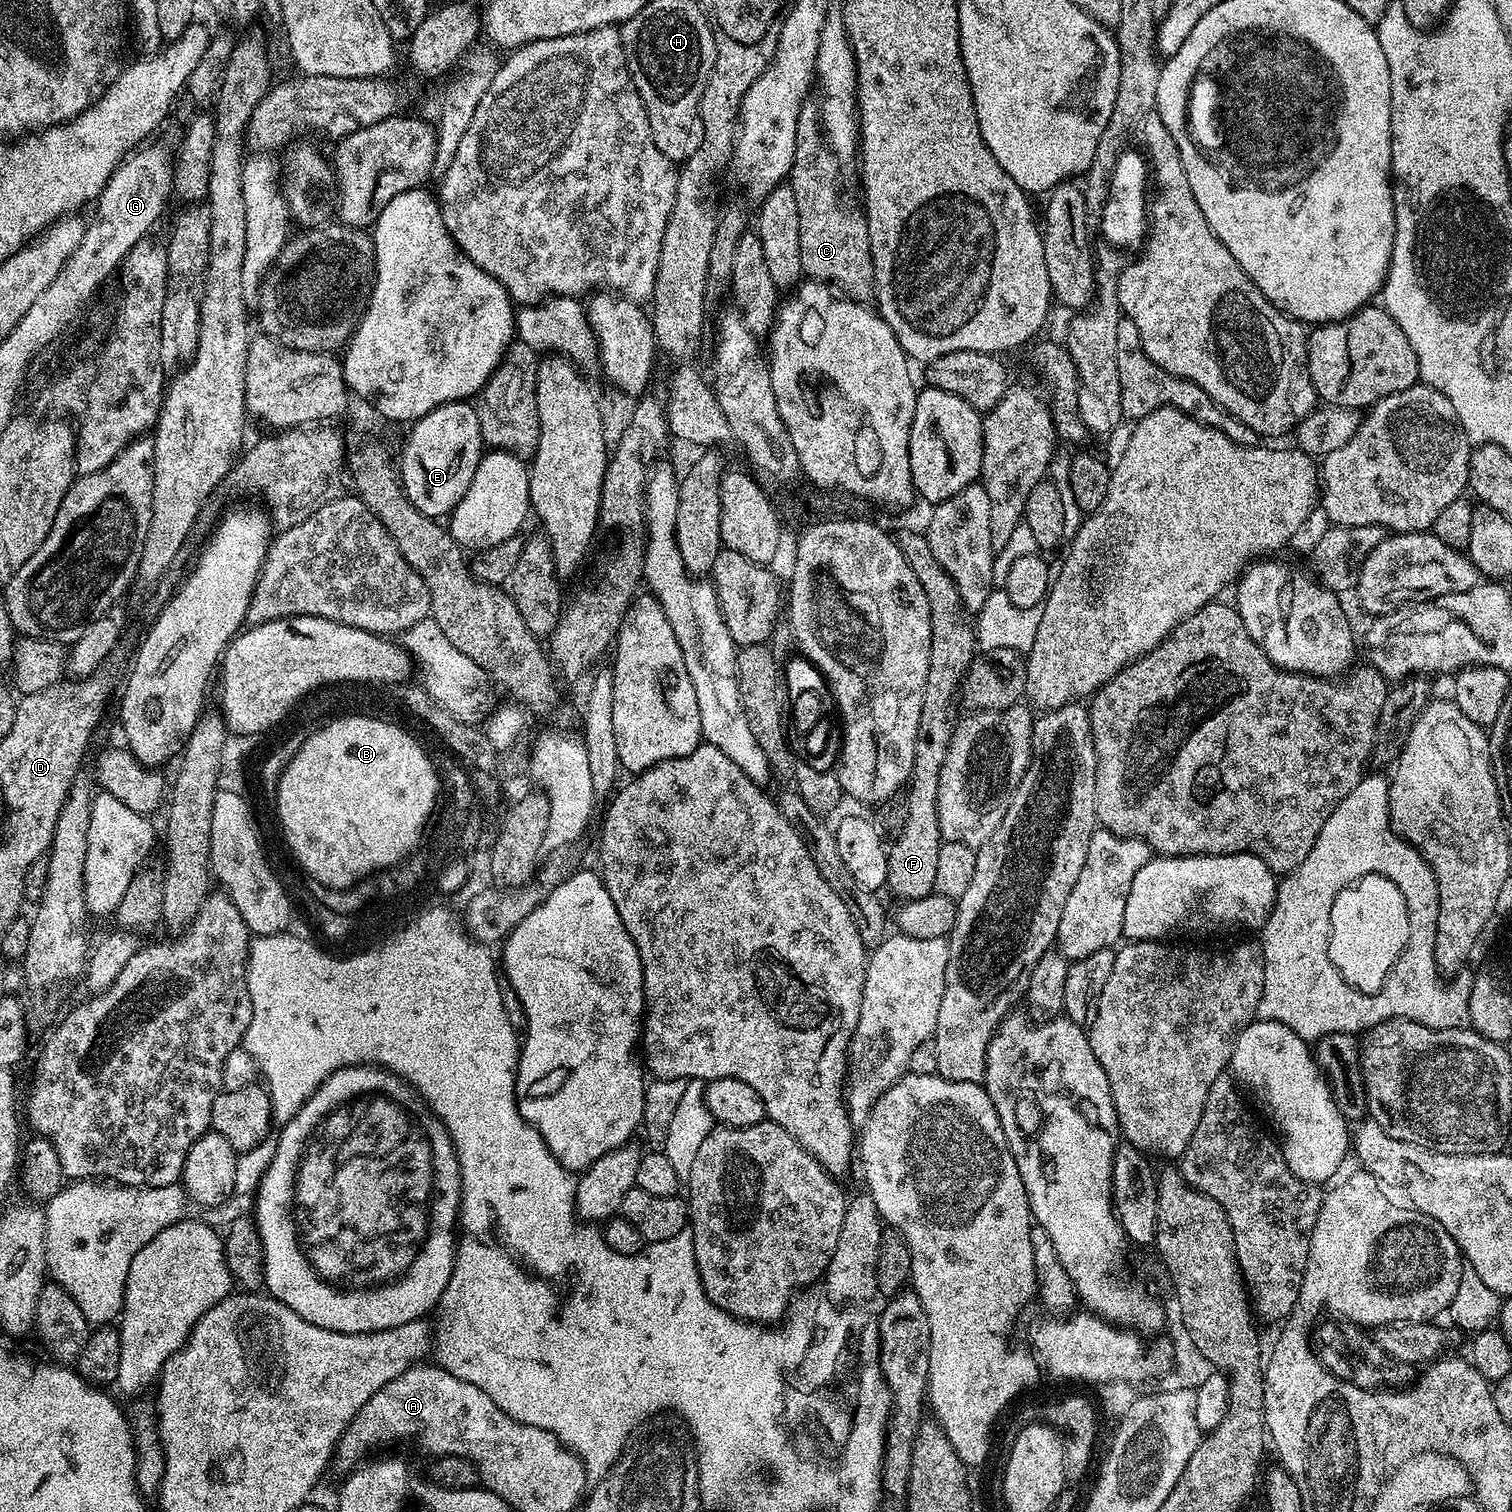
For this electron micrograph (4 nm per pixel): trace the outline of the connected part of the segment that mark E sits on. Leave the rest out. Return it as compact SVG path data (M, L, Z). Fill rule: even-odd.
M468 402L443 404L422 419L411 425L408 437L404 440L404 449L398 458L398 475L400 487L404 489L404 497L424 516L444 518L452 513L458 502L466 494L470 482L474 478L474 470L478 470L478 462L486 451L482 438L482 430L478 426L478 414L475 407Z

